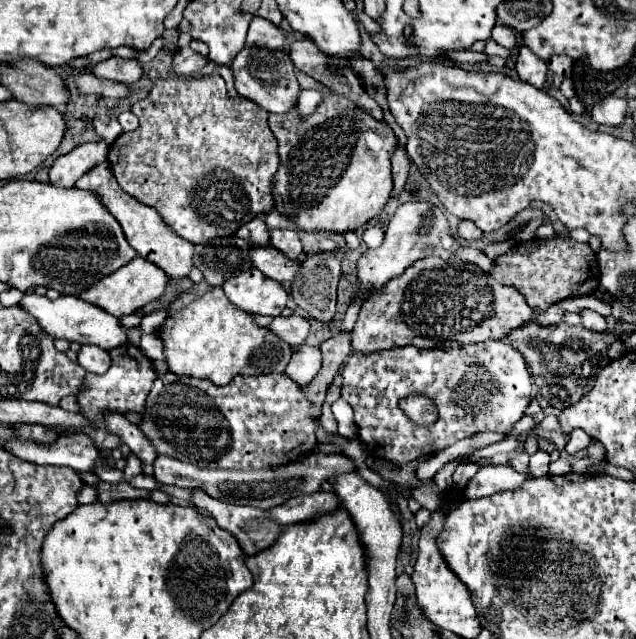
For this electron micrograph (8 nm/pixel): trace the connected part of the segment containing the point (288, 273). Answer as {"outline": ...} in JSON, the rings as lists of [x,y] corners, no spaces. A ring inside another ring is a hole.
{"outline":[[[257,245],[251,249],[251,259],[257,269],[261,269],[263,275],[281,281],[291,283],[297,275],[297,269],[301,269],[299,259],[287,259],[279,249],[273,249],[271,245]]]}

